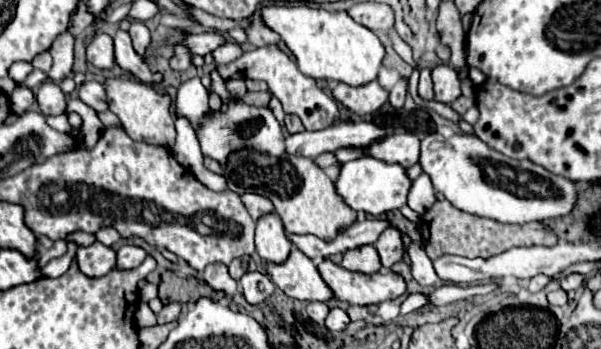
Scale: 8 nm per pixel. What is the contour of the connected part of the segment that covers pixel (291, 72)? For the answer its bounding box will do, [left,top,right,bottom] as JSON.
[243,47,339,131]

